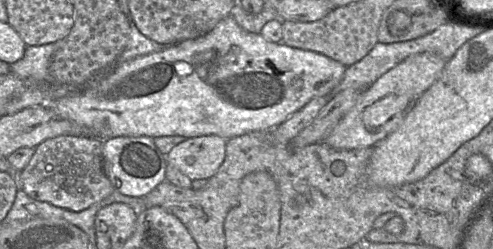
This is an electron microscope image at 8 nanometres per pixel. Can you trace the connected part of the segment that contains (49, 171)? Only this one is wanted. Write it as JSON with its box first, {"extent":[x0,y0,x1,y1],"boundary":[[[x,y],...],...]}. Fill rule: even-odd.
{"extent":[16,136,115,211],"boundary":[[[57,136],[41,142],[27,166],[16,173],[17,188],[32,199],[71,211],[81,211],[115,189],[103,169],[103,141],[92,136]]]}

